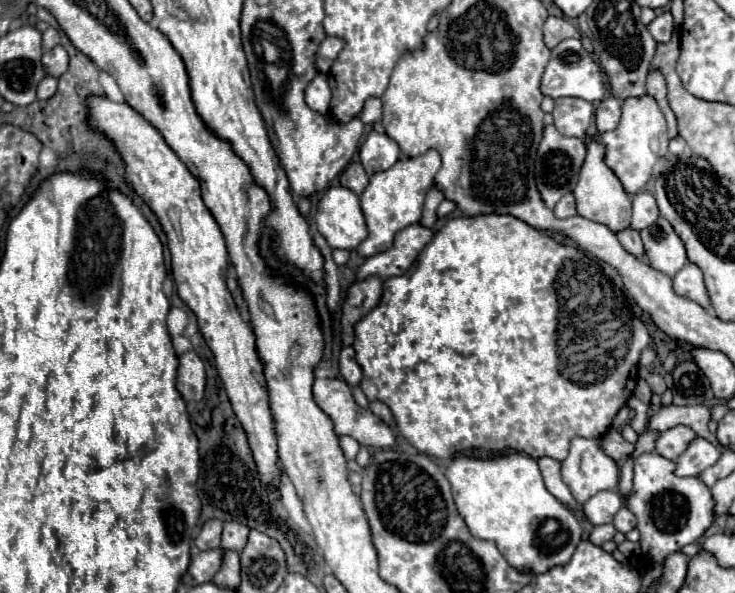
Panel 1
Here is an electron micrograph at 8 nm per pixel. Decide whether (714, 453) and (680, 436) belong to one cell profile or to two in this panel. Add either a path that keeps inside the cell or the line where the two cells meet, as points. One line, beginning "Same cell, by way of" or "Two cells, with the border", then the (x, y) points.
Two cells, with the border (674, 461), (685, 451), (688, 444), (693, 439), (696, 439), (696, 436)

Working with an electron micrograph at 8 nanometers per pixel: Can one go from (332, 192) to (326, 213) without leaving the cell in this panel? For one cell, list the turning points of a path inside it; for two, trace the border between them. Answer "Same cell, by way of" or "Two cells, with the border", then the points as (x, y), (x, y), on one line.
Same cell, by way of (332, 203)

